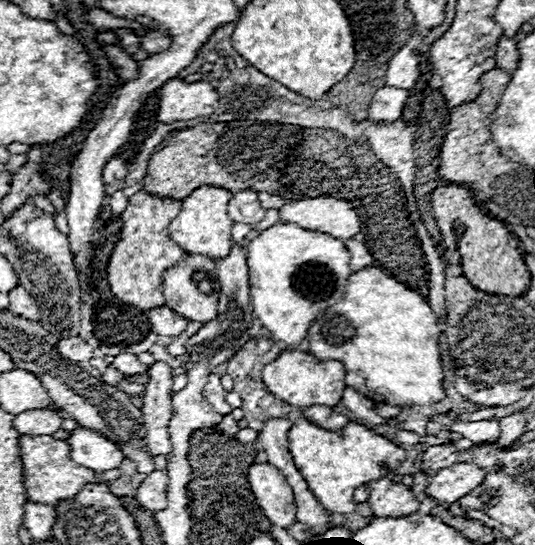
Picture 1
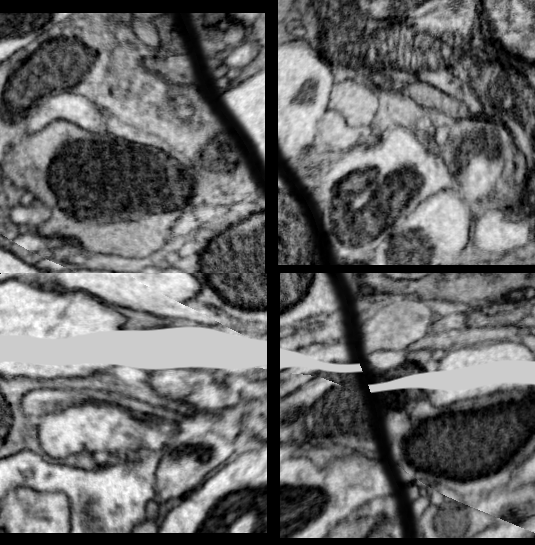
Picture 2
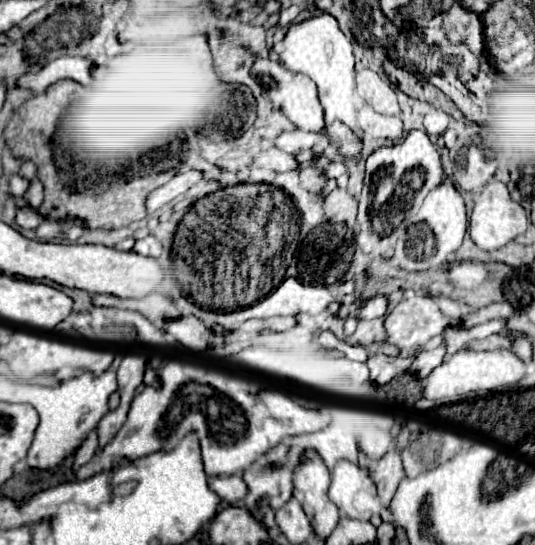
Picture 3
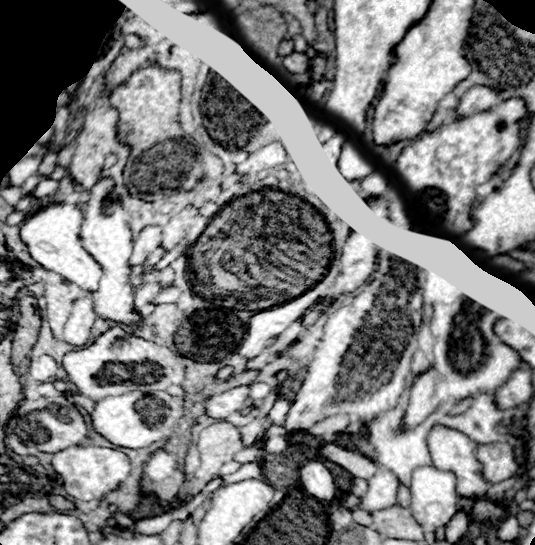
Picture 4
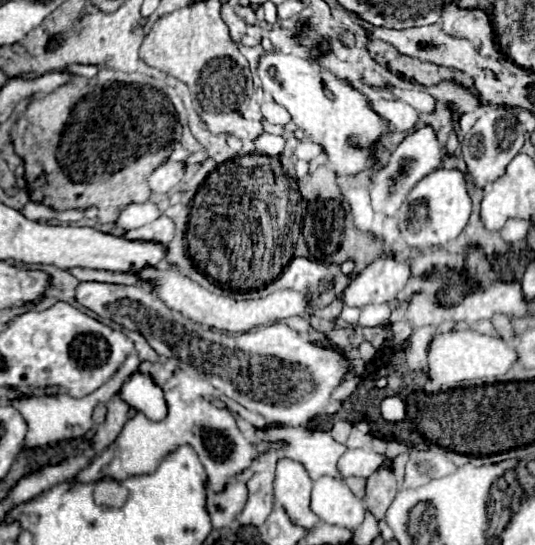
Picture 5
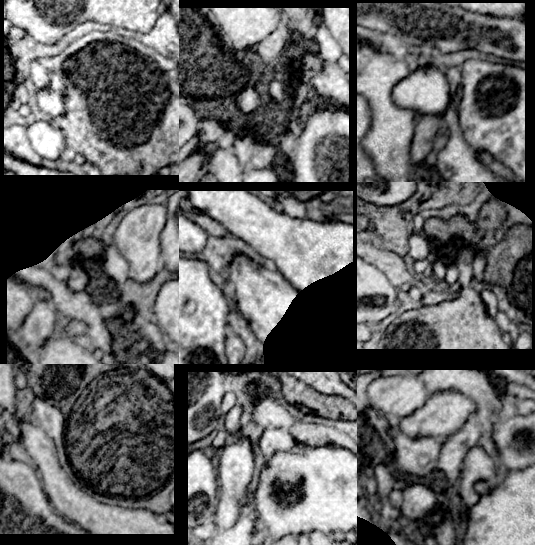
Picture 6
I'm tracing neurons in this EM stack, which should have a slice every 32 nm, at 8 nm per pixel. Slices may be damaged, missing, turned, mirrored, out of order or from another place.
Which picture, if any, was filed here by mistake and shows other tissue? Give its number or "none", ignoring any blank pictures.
1

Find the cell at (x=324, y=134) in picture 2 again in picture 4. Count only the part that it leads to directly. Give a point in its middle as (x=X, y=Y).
(x=77, y=332)

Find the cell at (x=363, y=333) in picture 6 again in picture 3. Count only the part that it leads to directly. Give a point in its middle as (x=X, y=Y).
(x=293, y=142)

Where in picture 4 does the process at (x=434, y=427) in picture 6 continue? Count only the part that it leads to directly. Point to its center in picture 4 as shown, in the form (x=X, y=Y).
(x=450, y=450)

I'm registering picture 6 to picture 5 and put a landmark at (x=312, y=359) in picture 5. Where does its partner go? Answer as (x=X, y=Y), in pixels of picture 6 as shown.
(x=338, y=120)

